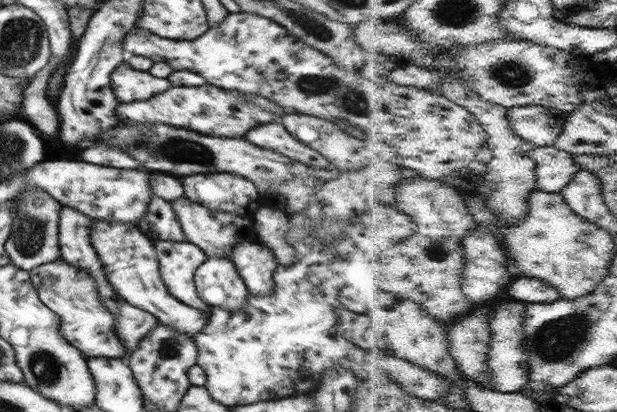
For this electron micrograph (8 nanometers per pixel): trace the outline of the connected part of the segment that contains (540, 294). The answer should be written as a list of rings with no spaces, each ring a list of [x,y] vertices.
[[[527,275],[516,278],[508,288],[508,294],[526,303],[551,303],[563,298],[563,293],[556,288],[556,285]]]

